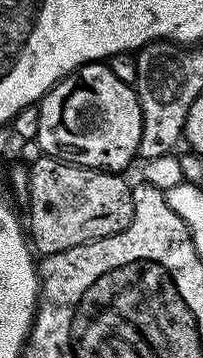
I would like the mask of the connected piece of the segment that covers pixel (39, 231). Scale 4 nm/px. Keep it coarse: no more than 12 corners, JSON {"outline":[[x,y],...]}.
{"outline":[[46,154],[29,164],[40,257],[112,236],[135,203],[122,175]]}

